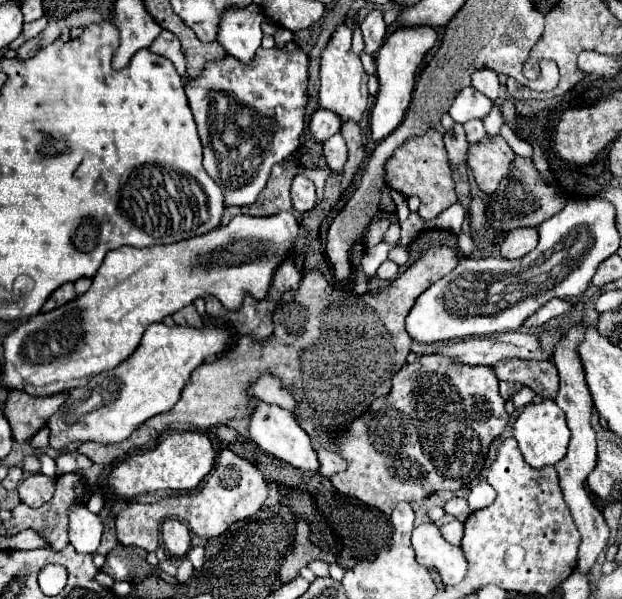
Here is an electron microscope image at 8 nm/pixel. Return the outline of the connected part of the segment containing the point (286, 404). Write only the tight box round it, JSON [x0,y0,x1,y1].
[248,374,298,416]

